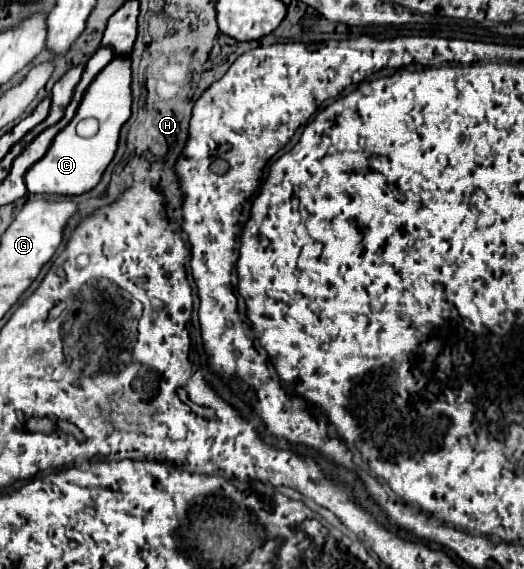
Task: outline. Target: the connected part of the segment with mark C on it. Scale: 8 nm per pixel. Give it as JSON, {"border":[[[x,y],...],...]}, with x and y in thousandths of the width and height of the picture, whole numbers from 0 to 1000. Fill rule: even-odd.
{"border":[[[218,100],[191,128],[187,135],[172,146],[172,153],[160,163],[160,174],[141,202],[141,209],[134,213],[134,220],[126,227],[118,227],[99,255],[95,265],[88,265],[88,272],[69,283],[57,301],[50,304],[50,329],[57,343],[156,343],[172,332],[179,332],[198,304],[198,297],[206,293],[206,286],[214,283],[218,269],[221,269],[221,251],[225,251],[225,237],[233,220],[248,209],[248,181],[252,181],[252,163],[248,163],[248,104],[229,104]],[[179,206],[191,216],[191,227],[179,241],[153,241],[145,234],[145,216],[156,209]]]}

